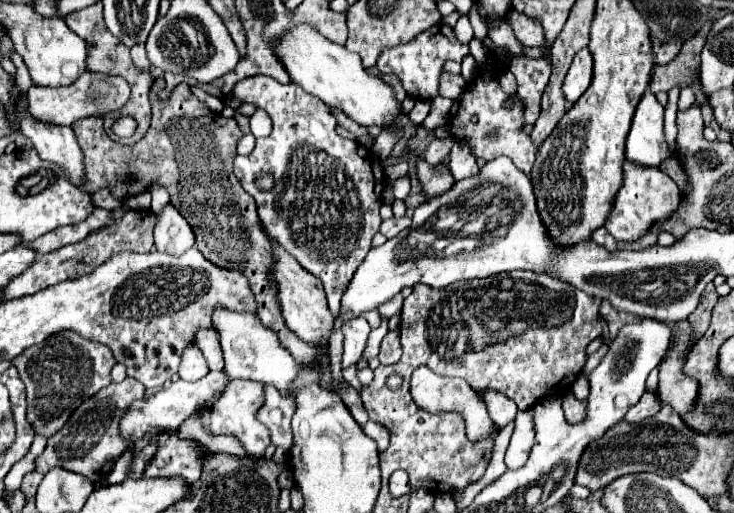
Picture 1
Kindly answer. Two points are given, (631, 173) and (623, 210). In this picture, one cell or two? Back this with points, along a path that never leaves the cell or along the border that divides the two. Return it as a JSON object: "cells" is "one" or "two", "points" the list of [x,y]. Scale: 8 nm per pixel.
{"cells":"one","points":[[631,193]]}

